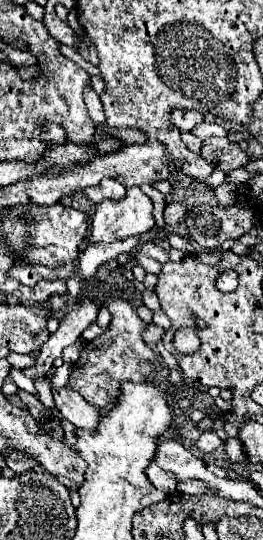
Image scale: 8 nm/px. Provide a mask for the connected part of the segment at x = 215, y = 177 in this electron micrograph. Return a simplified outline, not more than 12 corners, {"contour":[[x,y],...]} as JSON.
{"contour":[[215,169],[206,180],[192,178],[190,182],[204,188],[218,188],[226,174]]}

